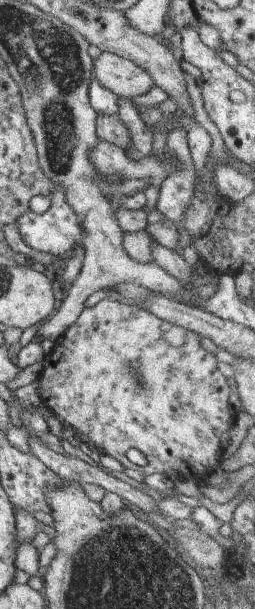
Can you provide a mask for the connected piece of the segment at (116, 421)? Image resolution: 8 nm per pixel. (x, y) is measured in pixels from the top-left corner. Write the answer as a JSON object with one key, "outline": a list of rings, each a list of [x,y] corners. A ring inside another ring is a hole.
{"outline":[[[99,300],[81,310],[44,358],[38,379],[41,401],[65,425],[85,435],[124,468],[137,469],[144,476],[163,473],[171,479],[201,482],[219,466],[219,435],[231,427],[235,411],[227,403],[230,393],[227,378],[217,369],[214,356],[201,348],[199,339],[196,333],[156,318],[135,304]],[[131,447],[143,453],[147,460],[144,466],[127,460],[125,451]]]}

